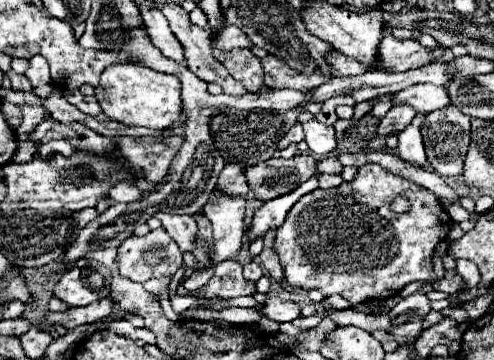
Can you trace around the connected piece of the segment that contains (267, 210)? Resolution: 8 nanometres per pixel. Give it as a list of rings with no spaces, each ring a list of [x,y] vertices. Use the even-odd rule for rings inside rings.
[[[312,177],[310,181],[302,183],[298,189],[294,189],[292,193],[286,193],[284,197],[278,197],[278,199],[272,199],[272,201],[266,201],[260,209],[256,209],[254,213],[254,219],[250,223],[250,229],[248,229],[248,237],[250,237],[250,243],[256,241],[258,237],[264,237],[268,229],[278,229],[288,211],[292,209],[292,205],[306,193],[318,189],[318,179]]]

